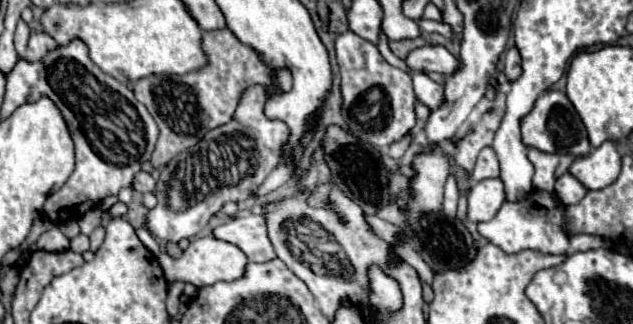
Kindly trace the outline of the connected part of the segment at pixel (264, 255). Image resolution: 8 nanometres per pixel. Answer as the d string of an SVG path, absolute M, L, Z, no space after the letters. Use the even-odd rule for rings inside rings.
M249 214L221 224L213 230L215 238L239 246L251 262L269 262L277 254L267 238L265 218L259 214Z

